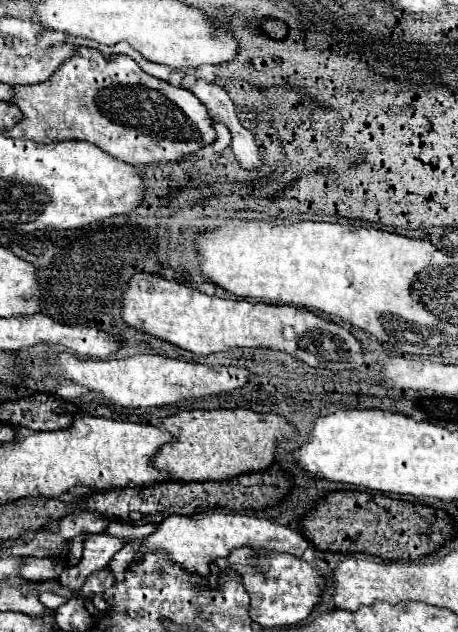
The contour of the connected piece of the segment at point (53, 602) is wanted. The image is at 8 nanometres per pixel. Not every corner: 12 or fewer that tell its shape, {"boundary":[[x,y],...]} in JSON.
{"boundary":[[44,592],[40,594],[40,602],[50,610],[66,602],[64,596]]}

